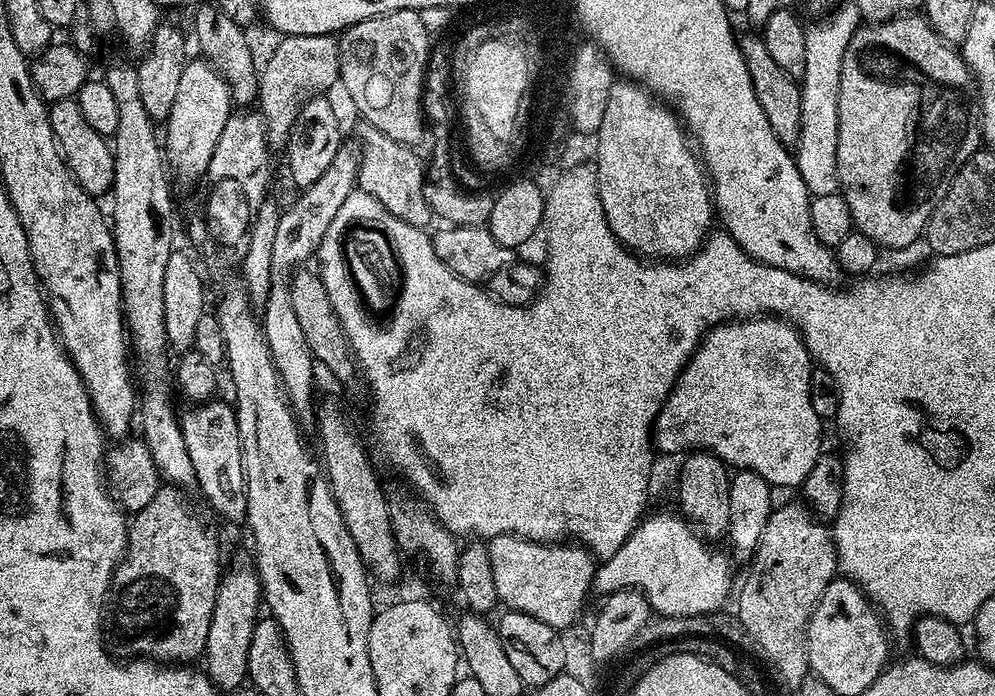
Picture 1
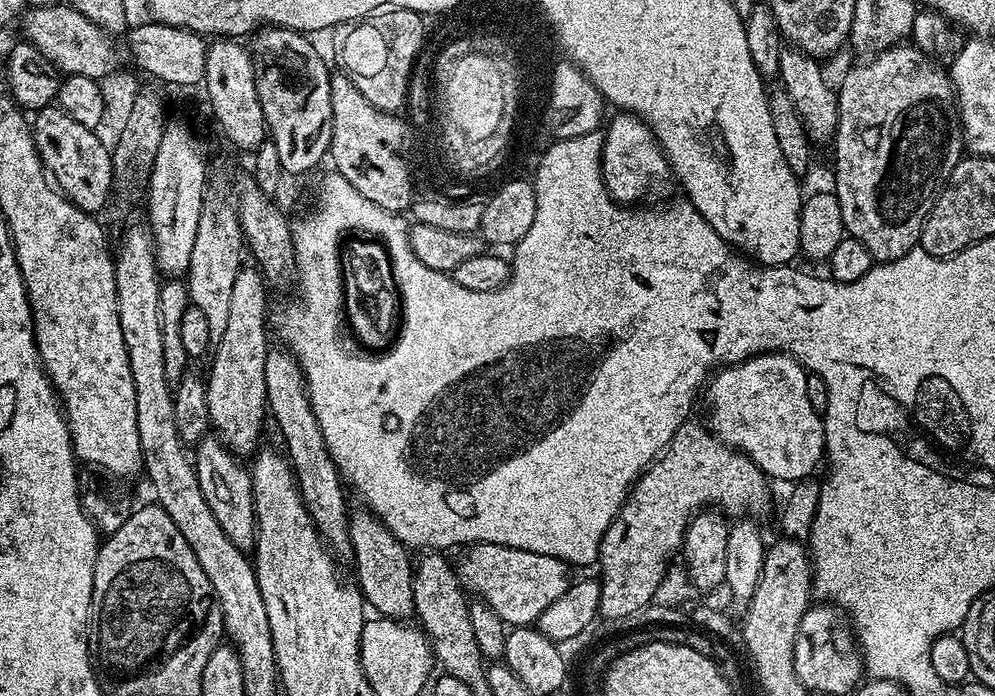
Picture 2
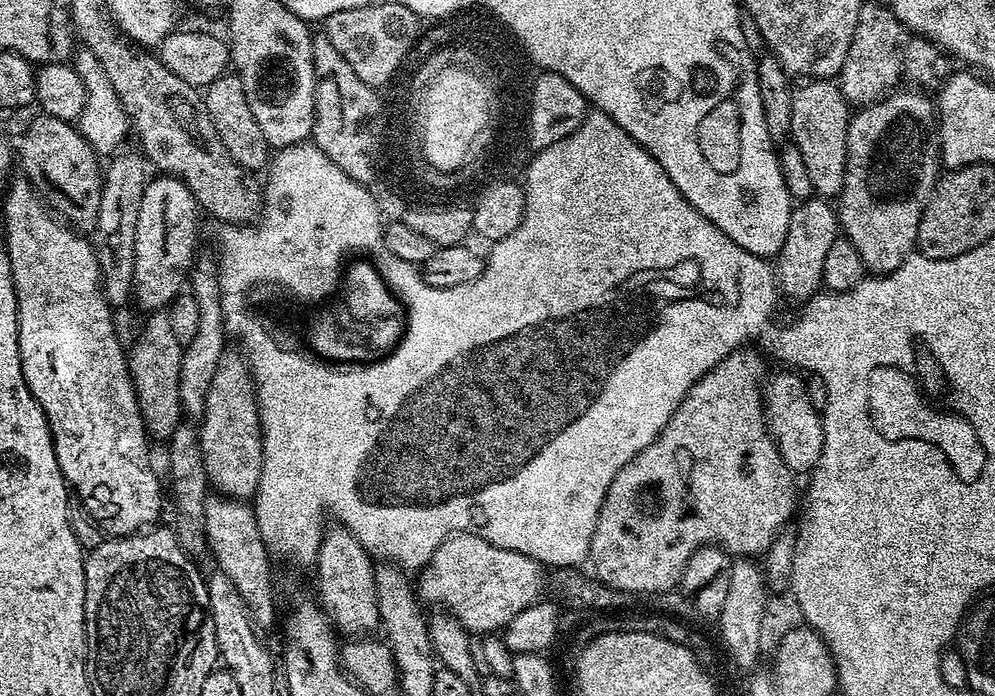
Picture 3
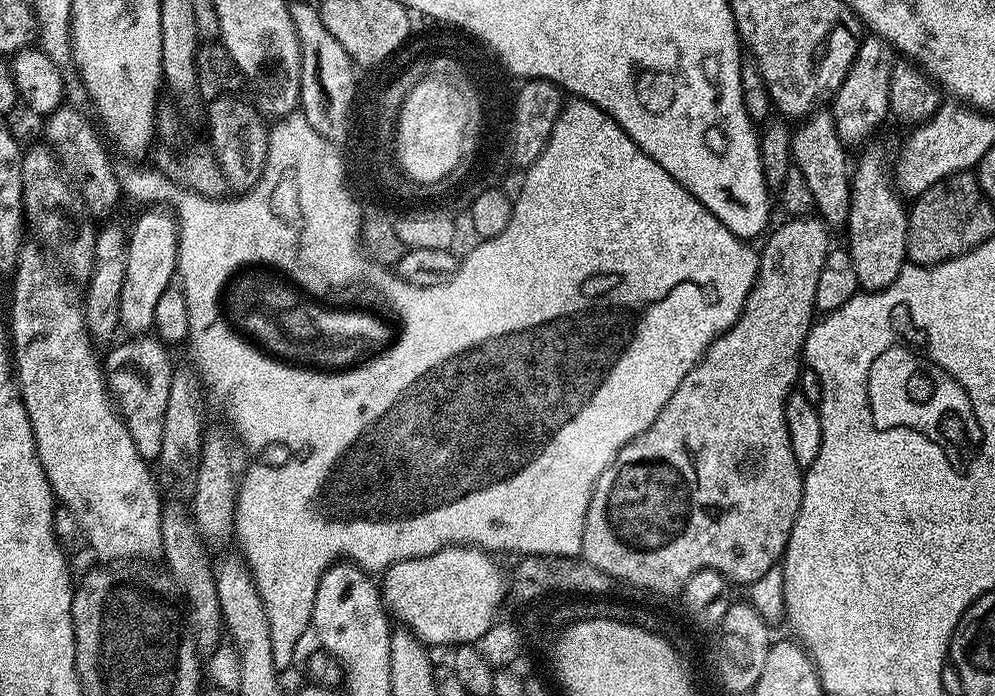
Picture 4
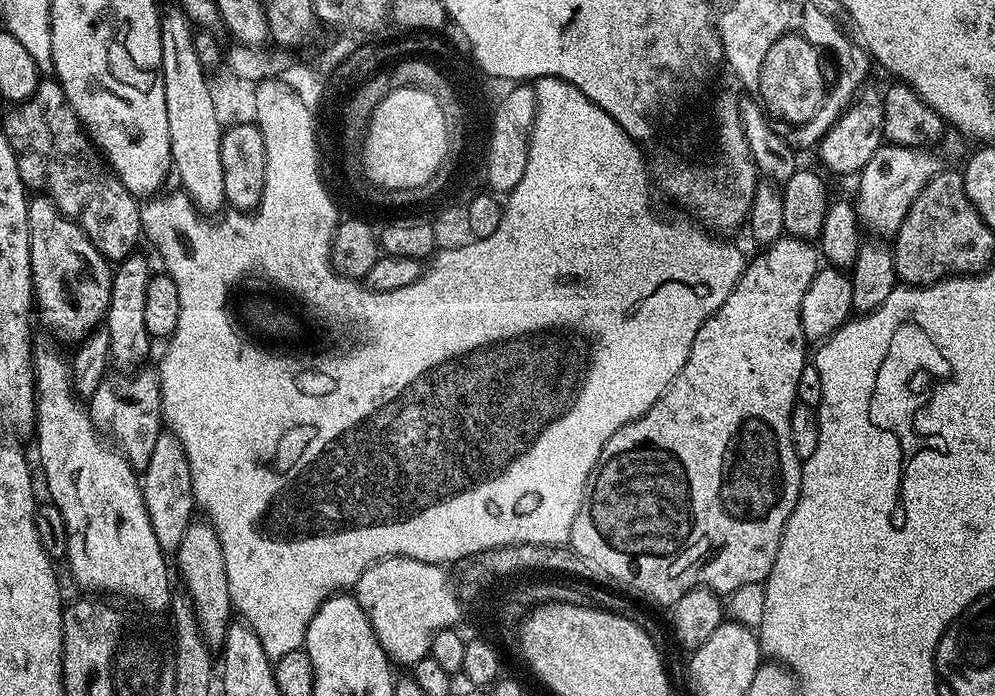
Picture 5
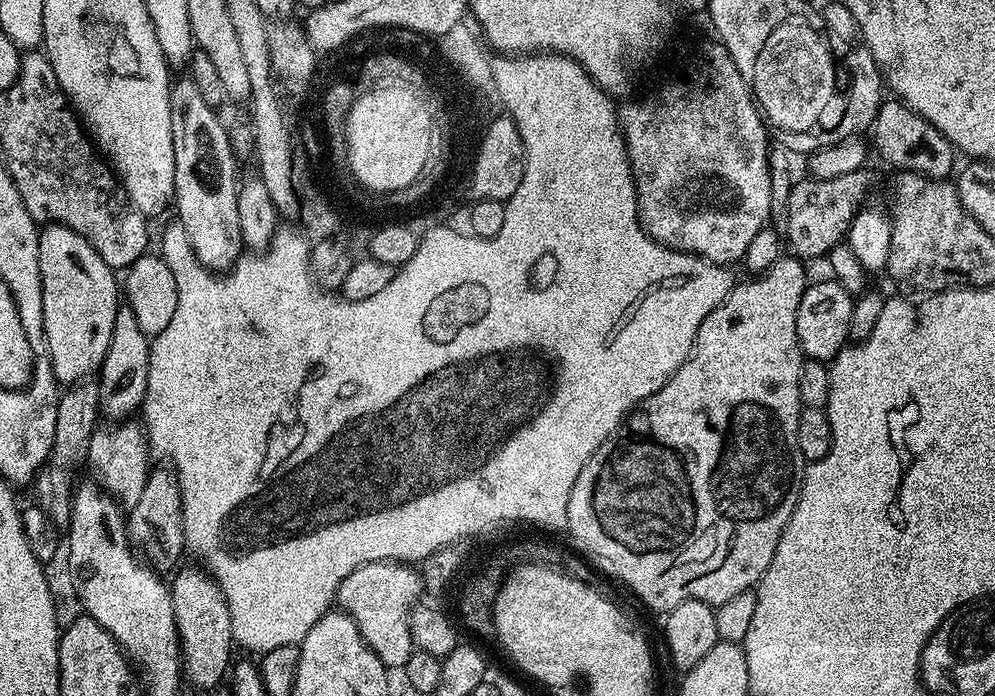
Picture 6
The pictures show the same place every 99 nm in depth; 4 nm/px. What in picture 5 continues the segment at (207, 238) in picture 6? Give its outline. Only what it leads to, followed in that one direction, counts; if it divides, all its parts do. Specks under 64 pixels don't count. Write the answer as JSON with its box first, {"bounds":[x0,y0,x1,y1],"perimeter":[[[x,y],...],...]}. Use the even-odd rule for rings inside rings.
{"bounds":[160,6,226,213],"perimeter":[[[179,6],[165,7],[161,11],[160,57],[162,91],[166,94],[166,118],[170,121],[170,150],[175,175],[180,175],[179,187],[187,192],[201,213],[219,213],[226,204],[222,166],[224,128],[215,114],[210,96],[209,73],[198,60],[195,50],[194,25]]]}

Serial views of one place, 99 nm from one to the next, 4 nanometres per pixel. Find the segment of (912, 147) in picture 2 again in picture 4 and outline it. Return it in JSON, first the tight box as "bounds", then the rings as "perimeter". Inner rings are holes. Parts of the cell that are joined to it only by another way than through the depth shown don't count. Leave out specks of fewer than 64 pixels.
{"bounds":[846,156,908,292],"perimeter":[[[864,156],[857,164],[855,161],[851,177],[852,201],[846,225],[846,247],[854,262],[860,288],[865,292],[881,292],[898,278],[908,260],[908,208],[882,157]]]}

